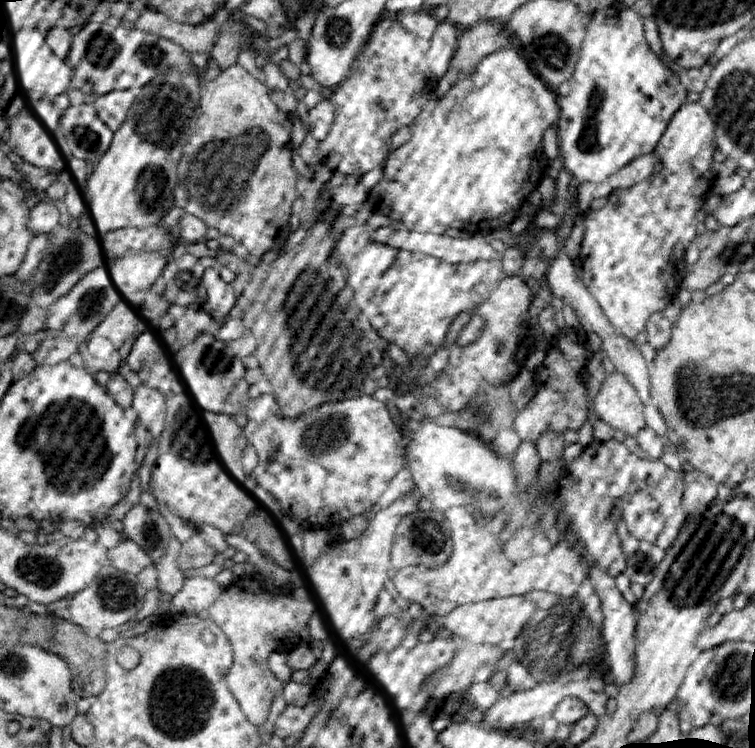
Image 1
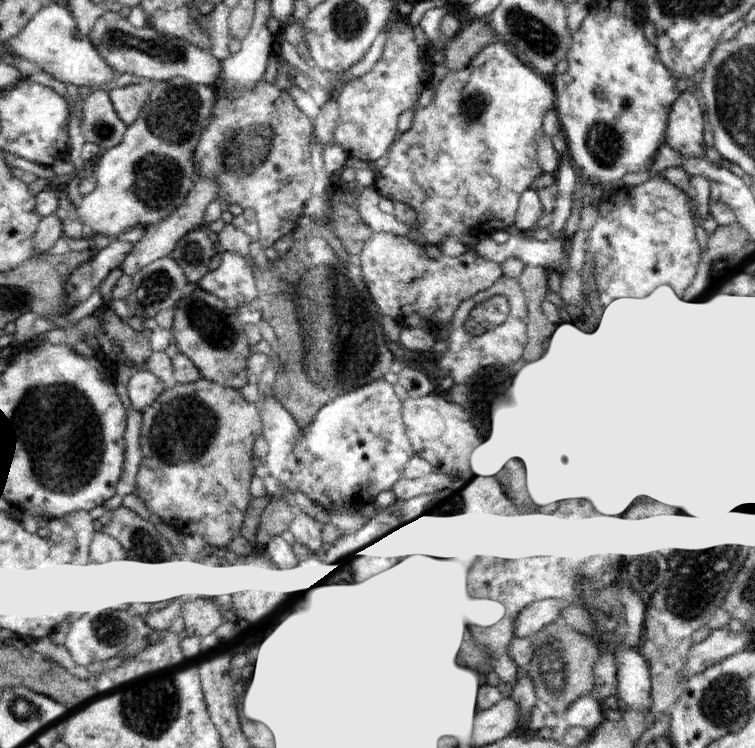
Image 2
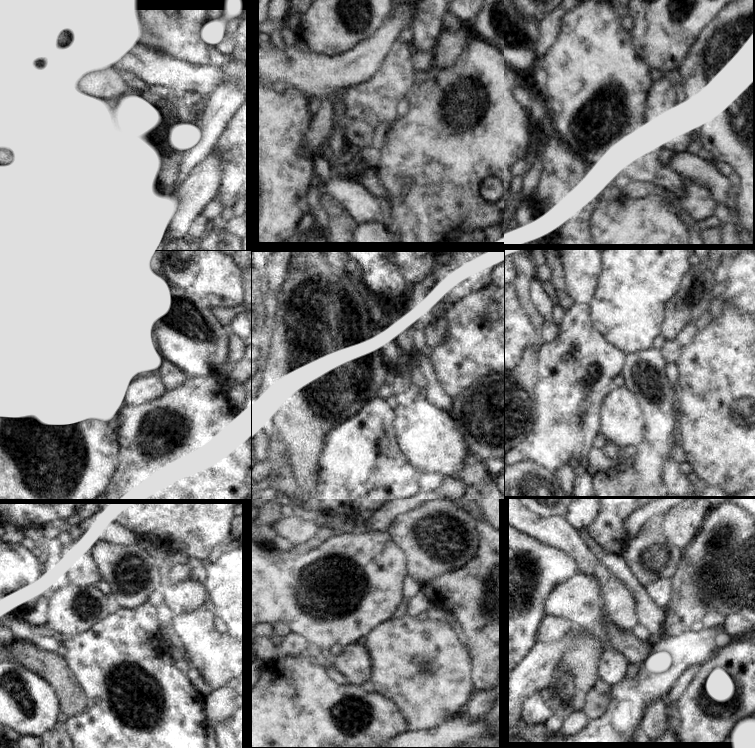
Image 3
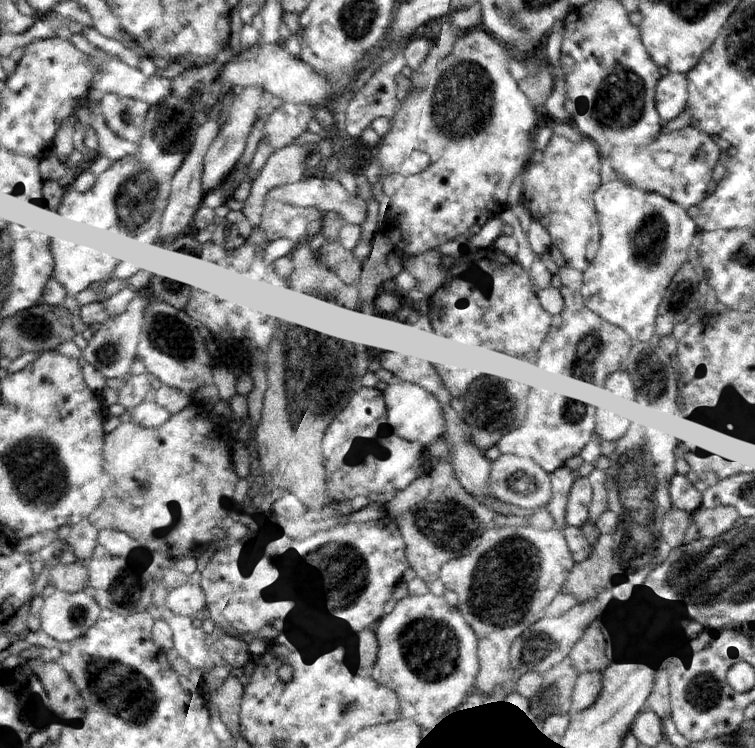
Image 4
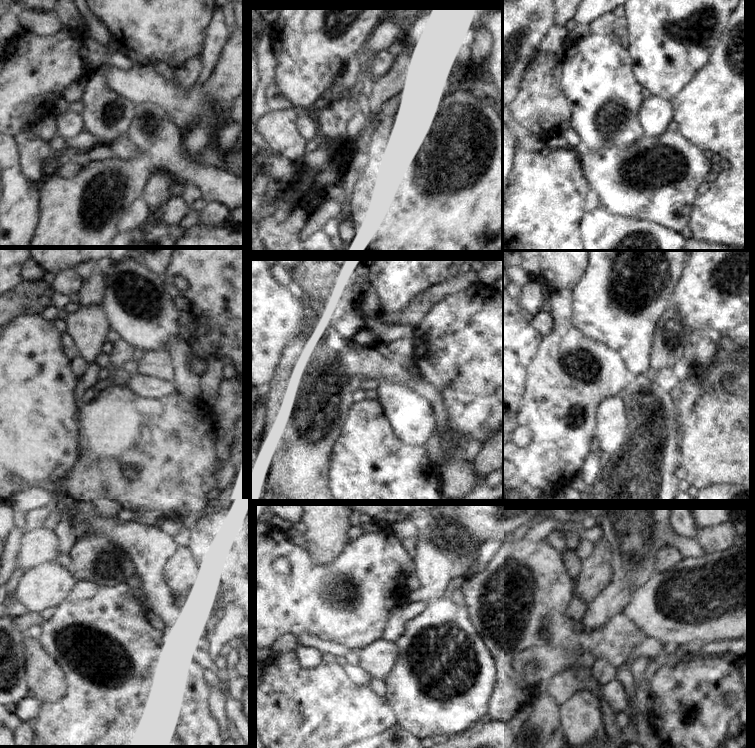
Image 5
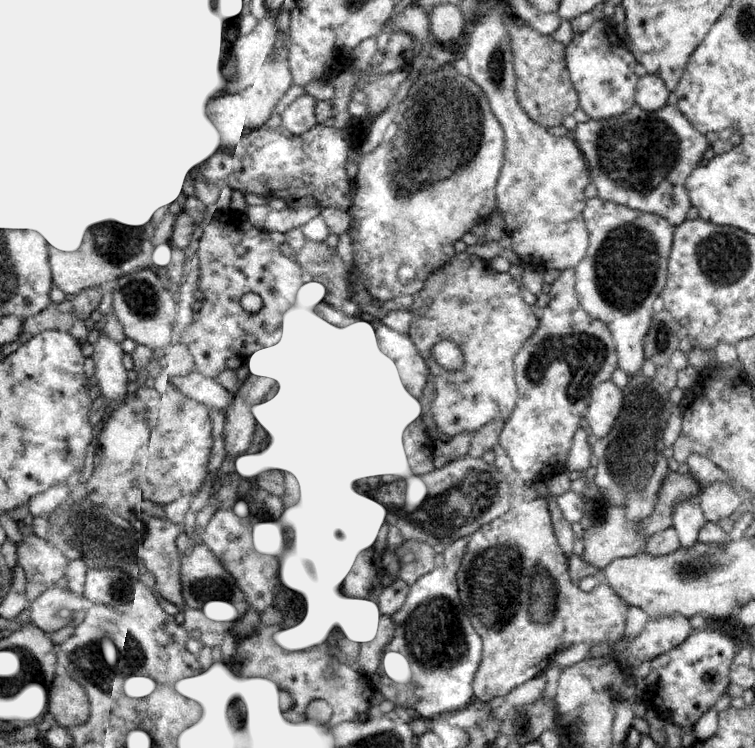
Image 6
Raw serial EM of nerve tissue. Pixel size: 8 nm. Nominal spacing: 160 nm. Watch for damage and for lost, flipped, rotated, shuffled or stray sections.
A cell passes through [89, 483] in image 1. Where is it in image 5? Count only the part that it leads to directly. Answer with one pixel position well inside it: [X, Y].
[15, 426]

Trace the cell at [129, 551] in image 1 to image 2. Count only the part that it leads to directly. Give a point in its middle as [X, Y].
[105, 551]

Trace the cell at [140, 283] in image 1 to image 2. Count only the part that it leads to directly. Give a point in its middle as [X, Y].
[160, 238]

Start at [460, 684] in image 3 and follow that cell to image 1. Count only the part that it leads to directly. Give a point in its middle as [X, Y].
[398, 675]

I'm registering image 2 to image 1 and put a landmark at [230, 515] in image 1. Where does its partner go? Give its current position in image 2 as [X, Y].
[225, 518]

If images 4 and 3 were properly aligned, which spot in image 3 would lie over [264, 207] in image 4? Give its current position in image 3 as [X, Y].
[268, 199]

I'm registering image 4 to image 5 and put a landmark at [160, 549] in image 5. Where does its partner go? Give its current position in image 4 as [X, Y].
[169, 577]

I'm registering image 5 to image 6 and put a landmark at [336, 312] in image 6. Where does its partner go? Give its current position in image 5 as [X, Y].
[334, 334]

